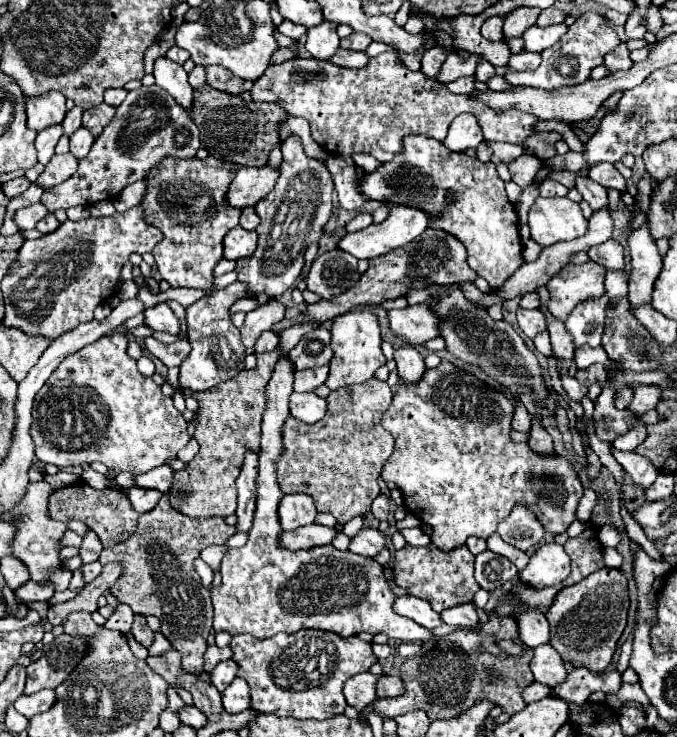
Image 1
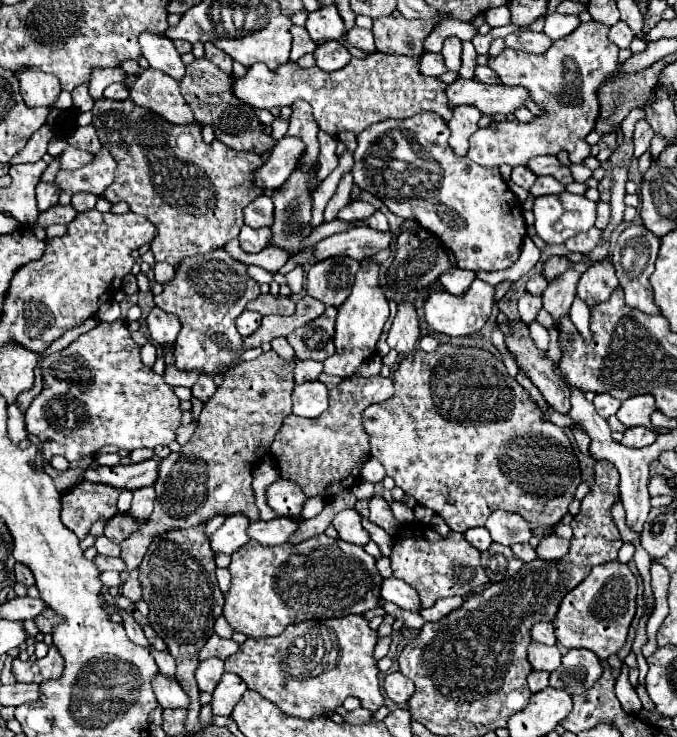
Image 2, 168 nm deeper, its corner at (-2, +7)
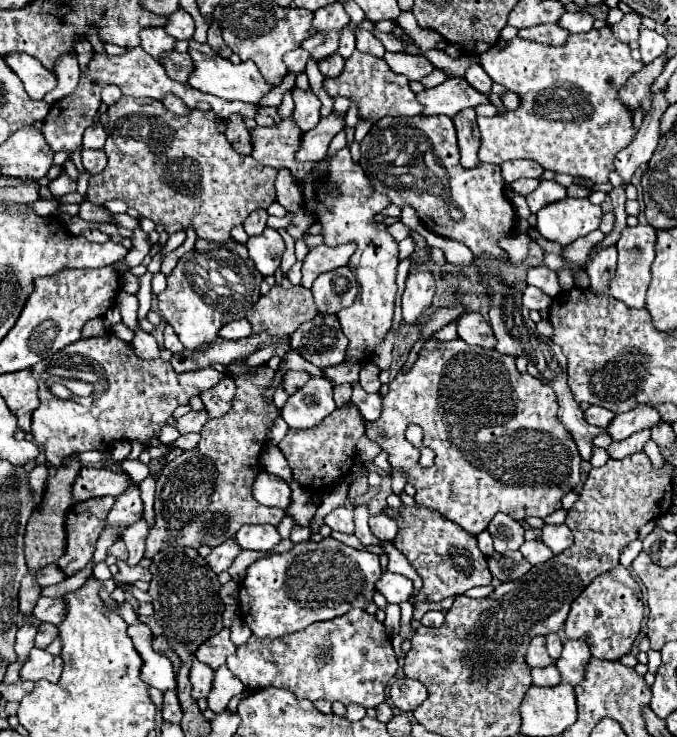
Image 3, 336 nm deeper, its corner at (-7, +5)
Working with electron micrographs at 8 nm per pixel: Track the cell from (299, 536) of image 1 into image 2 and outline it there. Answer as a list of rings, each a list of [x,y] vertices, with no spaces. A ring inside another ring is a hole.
[[[275,518],[269,522],[257,520],[249,524],[249,538],[265,546],[277,546],[277,544],[289,542],[297,526],[299,526],[299,520],[291,520],[291,518]]]

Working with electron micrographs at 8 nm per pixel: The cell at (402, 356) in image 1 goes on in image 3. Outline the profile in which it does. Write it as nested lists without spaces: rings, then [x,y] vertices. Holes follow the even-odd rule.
[[[414,264],[410,268],[406,290],[402,294],[402,318],[408,326],[418,324],[422,312],[432,306],[434,286],[434,276],[422,264]]]

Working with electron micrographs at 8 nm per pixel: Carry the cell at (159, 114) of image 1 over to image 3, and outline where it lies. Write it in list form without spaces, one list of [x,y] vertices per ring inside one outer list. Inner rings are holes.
[[[164,94],[164,98],[162,98],[162,104],[170,110],[170,112],[174,112],[174,114],[180,114],[180,116],[186,116],[186,114],[190,114],[190,108],[176,96],[176,94]]]

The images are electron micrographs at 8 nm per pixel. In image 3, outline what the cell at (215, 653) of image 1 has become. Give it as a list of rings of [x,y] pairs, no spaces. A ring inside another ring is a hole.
[[[224,628],[224,630],[218,632],[216,636],[208,638],[208,640],[200,646],[200,650],[196,650],[196,658],[198,658],[200,662],[208,664],[210,668],[218,670],[218,668],[226,662],[226,658],[228,658],[230,654],[234,654],[234,652],[236,652],[236,646],[234,646],[234,642],[230,640],[230,630]]]

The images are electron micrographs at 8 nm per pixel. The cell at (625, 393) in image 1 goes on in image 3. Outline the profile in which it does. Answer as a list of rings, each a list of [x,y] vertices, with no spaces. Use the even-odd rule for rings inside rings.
[[[590,406],[586,412],[586,420],[590,422],[590,424],[594,424],[594,426],[608,426],[610,422],[612,422],[612,418],[616,416],[612,410],[606,410],[606,408],[602,408],[602,406]]]

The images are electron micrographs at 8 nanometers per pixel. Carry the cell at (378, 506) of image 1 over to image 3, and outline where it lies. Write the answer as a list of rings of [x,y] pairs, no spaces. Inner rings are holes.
[[[378,512],[374,516],[370,516],[370,530],[376,538],[380,540],[388,540],[392,542],[396,538],[398,532],[398,524],[394,518],[390,518],[386,512]]]

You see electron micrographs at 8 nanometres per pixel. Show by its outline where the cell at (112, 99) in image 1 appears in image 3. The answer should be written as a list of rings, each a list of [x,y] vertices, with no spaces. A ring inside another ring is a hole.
[[[110,84],[110,86],[106,86],[106,88],[102,90],[102,102],[104,102],[106,106],[112,106],[120,96],[122,96],[122,92],[120,92],[120,88],[114,86],[114,84]]]

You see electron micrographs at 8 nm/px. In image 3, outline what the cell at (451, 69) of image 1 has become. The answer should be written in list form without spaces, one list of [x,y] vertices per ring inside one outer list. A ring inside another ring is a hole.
[[[386,52],[384,60],[398,74],[404,74],[410,80],[422,80],[434,70],[434,64],[426,60],[424,54],[404,54],[404,52]]]

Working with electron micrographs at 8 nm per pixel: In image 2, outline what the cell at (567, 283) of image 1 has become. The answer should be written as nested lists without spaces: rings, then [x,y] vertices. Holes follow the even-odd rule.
[[[553,256],[551,260],[545,262],[543,276],[551,282],[551,280],[555,280],[561,272],[565,272],[565,268],[569,268],[569,260],[567,260],[565,256]]]

